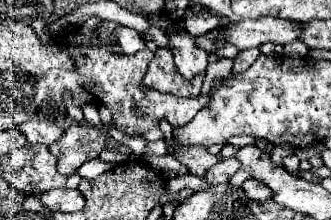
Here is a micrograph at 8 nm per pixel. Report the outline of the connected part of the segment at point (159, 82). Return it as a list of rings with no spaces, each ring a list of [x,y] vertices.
[[[157,48],[147,68],[147,74],[143,78],[143,86],[155,88],[163,94],[175,94],[175,96],[199,96],[201,82],[203,82],[201,78],[195,78],[193,82],[189,82],[179,76],[169,48]]]

